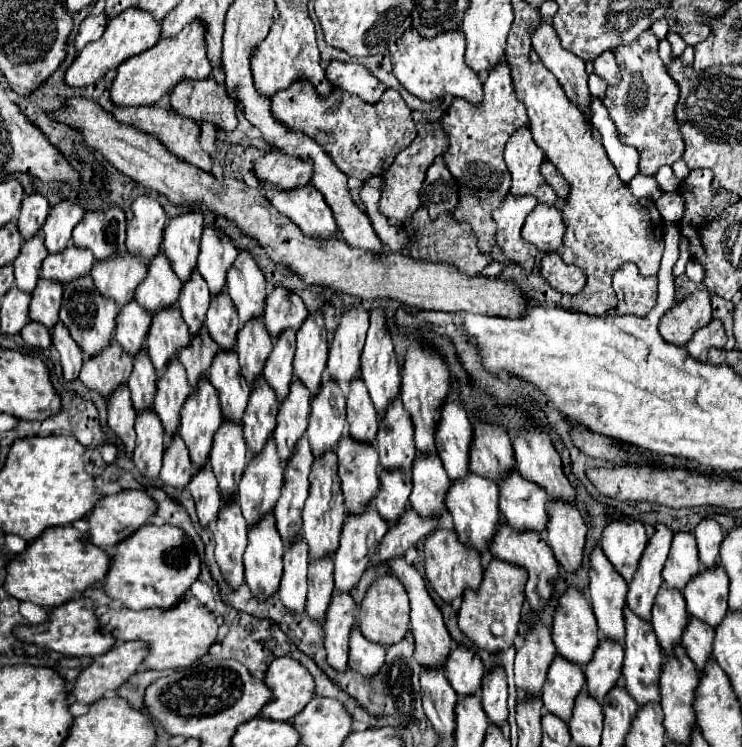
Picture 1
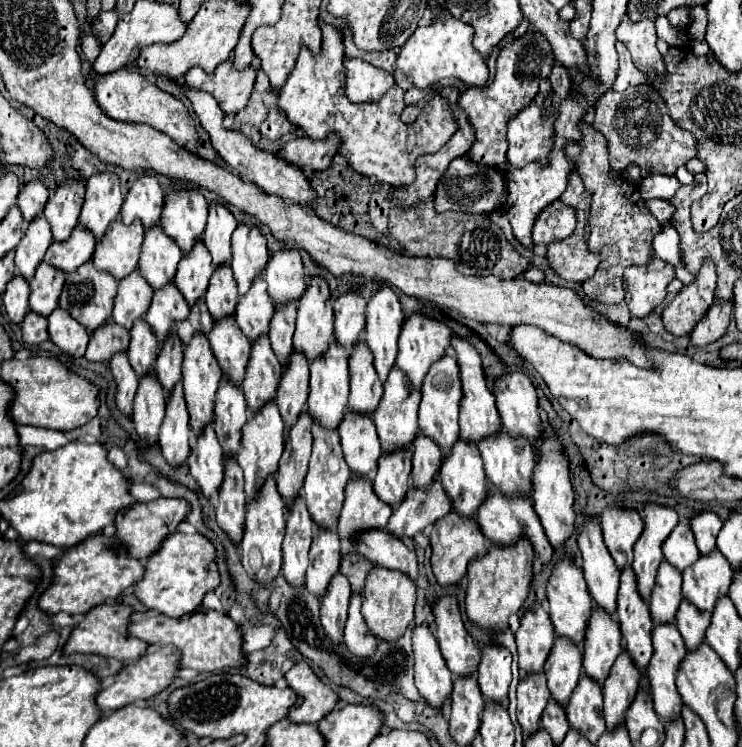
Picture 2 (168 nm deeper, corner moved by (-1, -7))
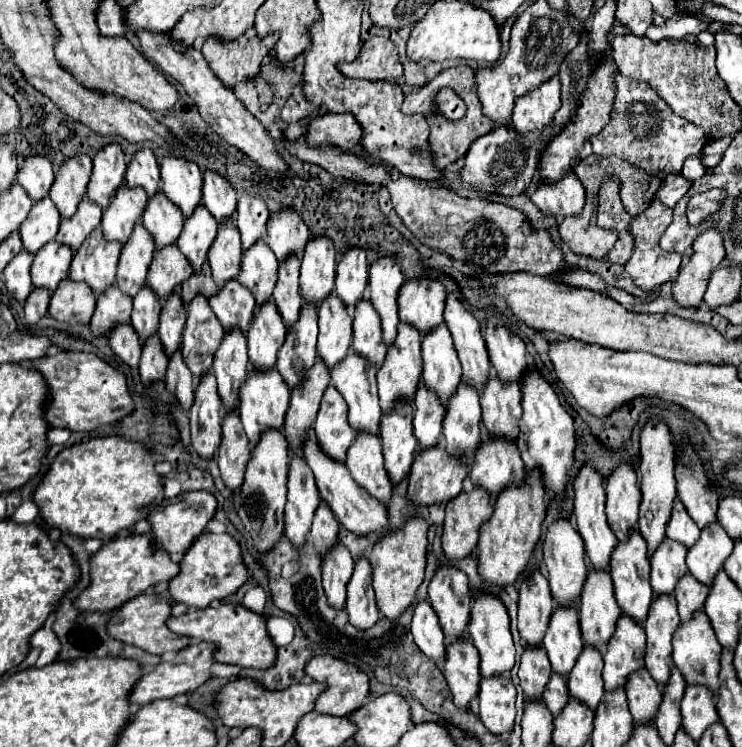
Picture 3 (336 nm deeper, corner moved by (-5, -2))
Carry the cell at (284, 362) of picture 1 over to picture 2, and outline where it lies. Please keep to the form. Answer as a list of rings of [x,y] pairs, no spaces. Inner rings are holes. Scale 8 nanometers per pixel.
[[[290,302],[274,312],[274,320],[270,322],[270,346],[280,360],[282,366],[288,364],[292,354],[292,334],[296,324],[296,304]]]

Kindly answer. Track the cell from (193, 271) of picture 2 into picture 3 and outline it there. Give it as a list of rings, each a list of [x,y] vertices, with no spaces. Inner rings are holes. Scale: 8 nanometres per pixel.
[[[198,205],[194,213],[188,219],[184,219],[184,227],[180,237],[176,239],[176,245],[190,259],[194,269],[202,269],[210,243],[214,243],[216,229],[218,221],[210,215],[210,211],[206,211],[204,205]]]

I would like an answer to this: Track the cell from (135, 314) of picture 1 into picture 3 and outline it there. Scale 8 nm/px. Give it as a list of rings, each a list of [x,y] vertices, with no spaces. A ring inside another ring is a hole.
[[[138,221],[118,261],[116,283],[124,293],[134,297],[146,285],[146,273],[154,251],[154,237],[150,235],[150,231],[146,231],[142,221]]]

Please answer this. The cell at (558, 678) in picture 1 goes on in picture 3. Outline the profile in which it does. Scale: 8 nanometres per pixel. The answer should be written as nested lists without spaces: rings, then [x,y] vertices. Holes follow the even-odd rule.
[[[576,607],[554,609],[554,615],[550,617],[550,625],[542,639],[542,645],[548,651],[552,671],[558,675],[568,675],[576,663],[576,657],[584,647]]]

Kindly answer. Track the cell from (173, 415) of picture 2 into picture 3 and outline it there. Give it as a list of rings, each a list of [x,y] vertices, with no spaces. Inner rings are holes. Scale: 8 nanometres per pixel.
[[[174,351],[168,359],[168,369],[166,369],[166,385],[168,391],[176,395],[180,405],[188,411],[190,403],[194,401],[194,377],[190,369],[186,367],[182,359],[182,351]]]

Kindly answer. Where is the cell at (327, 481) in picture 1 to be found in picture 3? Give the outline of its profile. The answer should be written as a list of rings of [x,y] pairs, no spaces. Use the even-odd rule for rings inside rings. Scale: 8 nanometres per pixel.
[[[328,385],[314,421],[314,433],[324,453],[338,461],[346,461],[346,451],[352,445],[356,431],[348,425],[346,401],[336,391],[334,385]]]

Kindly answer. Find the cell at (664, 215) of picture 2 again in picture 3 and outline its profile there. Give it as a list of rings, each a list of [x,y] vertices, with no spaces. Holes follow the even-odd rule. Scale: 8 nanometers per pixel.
[[[670,175],[660,185],[656,199],[662,199],[662,203],[666,203],[666,207],[674,207],[688,193],[690,187],[692,187],[692,181],[688,181],[684,175]]]

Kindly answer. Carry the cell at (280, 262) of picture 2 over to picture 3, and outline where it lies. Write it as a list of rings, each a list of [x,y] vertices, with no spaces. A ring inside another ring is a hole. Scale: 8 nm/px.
[[[282,207],[268,219],[266,243],[278,259],[284,259],[290,251],[300,253],[310,239],[310,229],[306,227],[300,213],[292,207]]]

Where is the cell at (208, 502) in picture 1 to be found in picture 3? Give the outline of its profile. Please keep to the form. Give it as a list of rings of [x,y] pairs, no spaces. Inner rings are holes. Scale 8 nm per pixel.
[[[212,371],[204,373],[194,389],[190,427],[192,447],[200,457],[210,459],[222,439],[222,401],[218,399],[218,387]]]

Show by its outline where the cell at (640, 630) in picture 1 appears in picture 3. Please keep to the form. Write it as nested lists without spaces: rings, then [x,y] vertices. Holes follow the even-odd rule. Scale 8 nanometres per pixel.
[[[632,529],[626,541],[618,541],[612,555],[610,555],[610,575],[614,581],[614,593],[616,593],[616,601],[620,605],[620,609],[634,617],[636,621],[644,621],[650,609],[650,603],[654,599],[654,591],[650,591],[650,559],[648,559],[648,549],[646,549],[646,541],[640,535],[640,531]]]

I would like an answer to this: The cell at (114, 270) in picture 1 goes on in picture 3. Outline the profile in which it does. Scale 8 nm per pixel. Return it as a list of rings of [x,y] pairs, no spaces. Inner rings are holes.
[[[120,185],[102,215],[102,231],[106,239],[126,243],[134,223],[144,213],[146,201],[148,195],[142,191],[142,187]]]

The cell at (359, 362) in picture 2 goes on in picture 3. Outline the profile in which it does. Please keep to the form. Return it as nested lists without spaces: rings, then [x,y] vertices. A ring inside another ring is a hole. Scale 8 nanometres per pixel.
[[[364,297],[358,301],[354,309],[354,337],[352,337],[352,349],[374,361],[378,367],[382,365],[382,359],[386,355],[386,343],[382,339],[382,325],[380,315],[372,307],[370,299]]]

